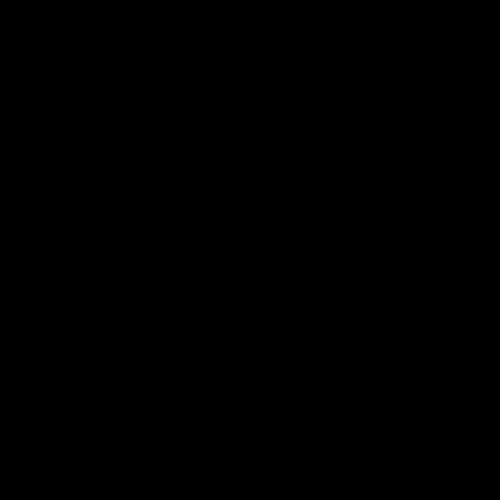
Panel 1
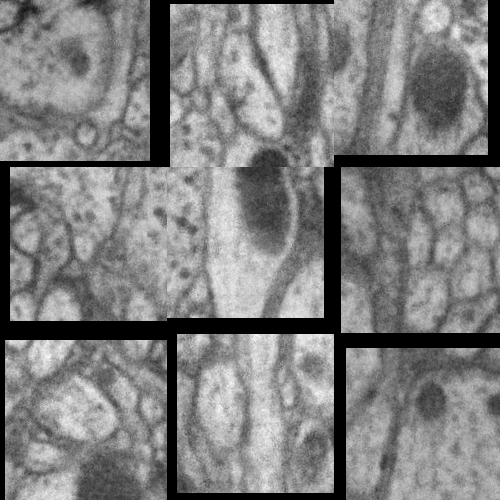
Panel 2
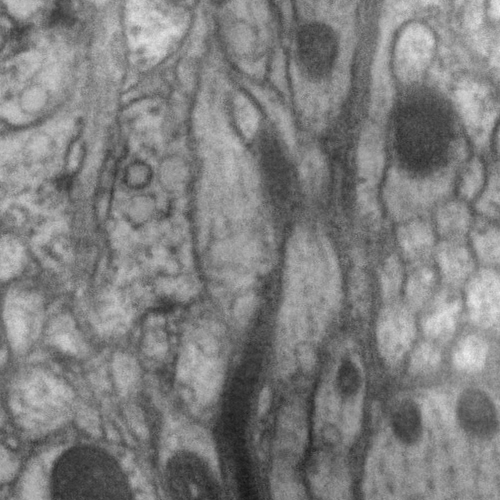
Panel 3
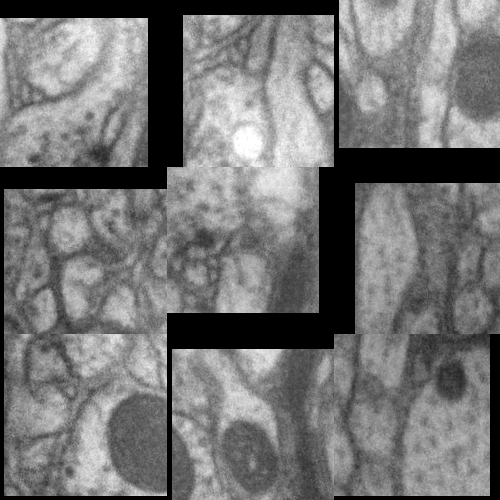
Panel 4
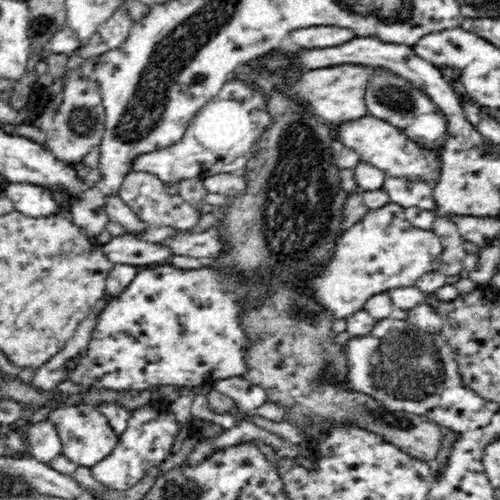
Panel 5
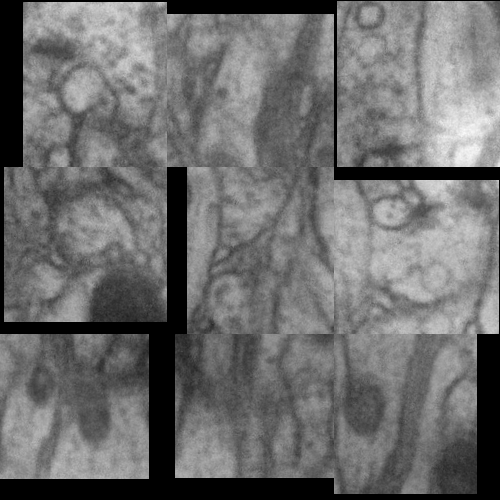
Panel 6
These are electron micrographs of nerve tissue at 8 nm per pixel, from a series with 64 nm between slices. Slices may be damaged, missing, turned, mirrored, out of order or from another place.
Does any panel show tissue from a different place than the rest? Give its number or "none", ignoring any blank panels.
5

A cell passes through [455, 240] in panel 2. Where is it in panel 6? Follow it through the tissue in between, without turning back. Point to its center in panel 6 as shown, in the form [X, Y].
[315, 447]

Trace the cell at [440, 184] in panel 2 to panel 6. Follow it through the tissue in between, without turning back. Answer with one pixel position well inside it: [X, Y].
[315, 404]

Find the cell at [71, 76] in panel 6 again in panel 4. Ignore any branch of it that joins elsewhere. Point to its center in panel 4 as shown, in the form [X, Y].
[72, 231]

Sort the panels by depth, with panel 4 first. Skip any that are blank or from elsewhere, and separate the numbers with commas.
4, 3, 6, 2

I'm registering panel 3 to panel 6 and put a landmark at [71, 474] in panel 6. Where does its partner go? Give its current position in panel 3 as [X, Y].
[385, 468]

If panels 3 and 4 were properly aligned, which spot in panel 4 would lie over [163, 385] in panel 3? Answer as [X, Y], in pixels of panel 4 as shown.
[223, 356]

